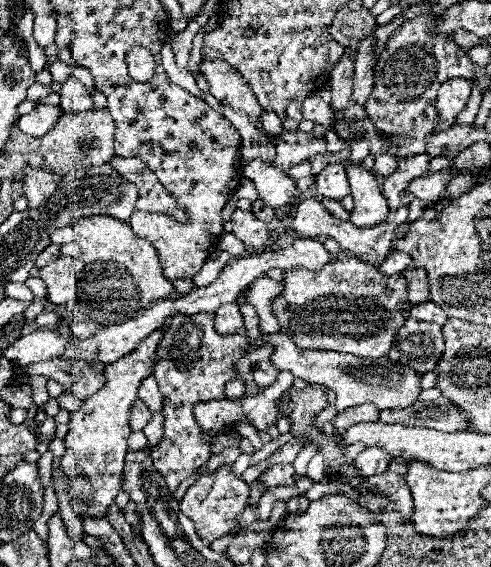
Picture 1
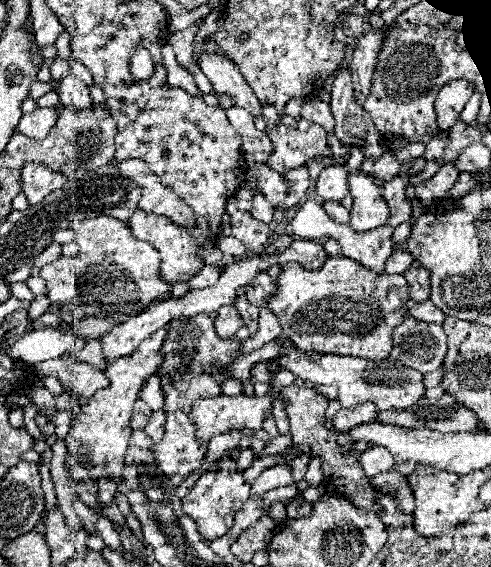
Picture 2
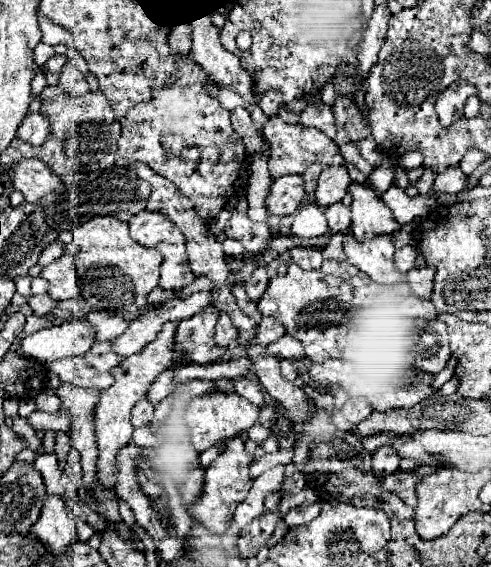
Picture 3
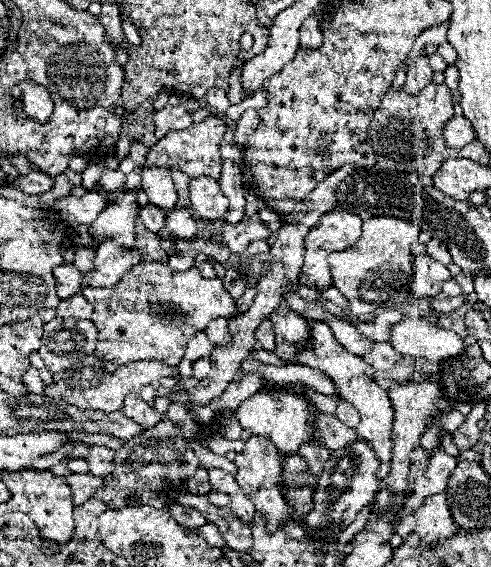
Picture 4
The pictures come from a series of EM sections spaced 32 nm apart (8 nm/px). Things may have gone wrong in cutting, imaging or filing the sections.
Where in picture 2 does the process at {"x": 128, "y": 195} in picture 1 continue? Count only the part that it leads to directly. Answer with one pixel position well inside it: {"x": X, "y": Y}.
{"x": 9, "y": 251}

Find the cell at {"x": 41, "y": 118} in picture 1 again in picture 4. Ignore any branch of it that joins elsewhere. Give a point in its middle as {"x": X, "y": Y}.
{"x": 459, "y": 132}

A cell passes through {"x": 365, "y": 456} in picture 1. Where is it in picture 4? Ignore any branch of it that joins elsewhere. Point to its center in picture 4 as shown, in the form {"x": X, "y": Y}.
{"x": 99, "y": 458}

